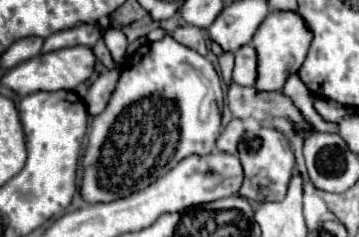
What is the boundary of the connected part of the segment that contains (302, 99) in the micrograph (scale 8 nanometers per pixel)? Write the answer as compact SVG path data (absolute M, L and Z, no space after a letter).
M290 75L290 79L286 79L282 91L294 101L294 105L302 111L304 119L306 119L308 123L312 123L312 127L314 127L316 131L339 132L337 125L334 123L326 123L326 121L318 115L318 111L314 109L314 95L308 91L308 87L302 83L302 79L300 79L298 75Z

